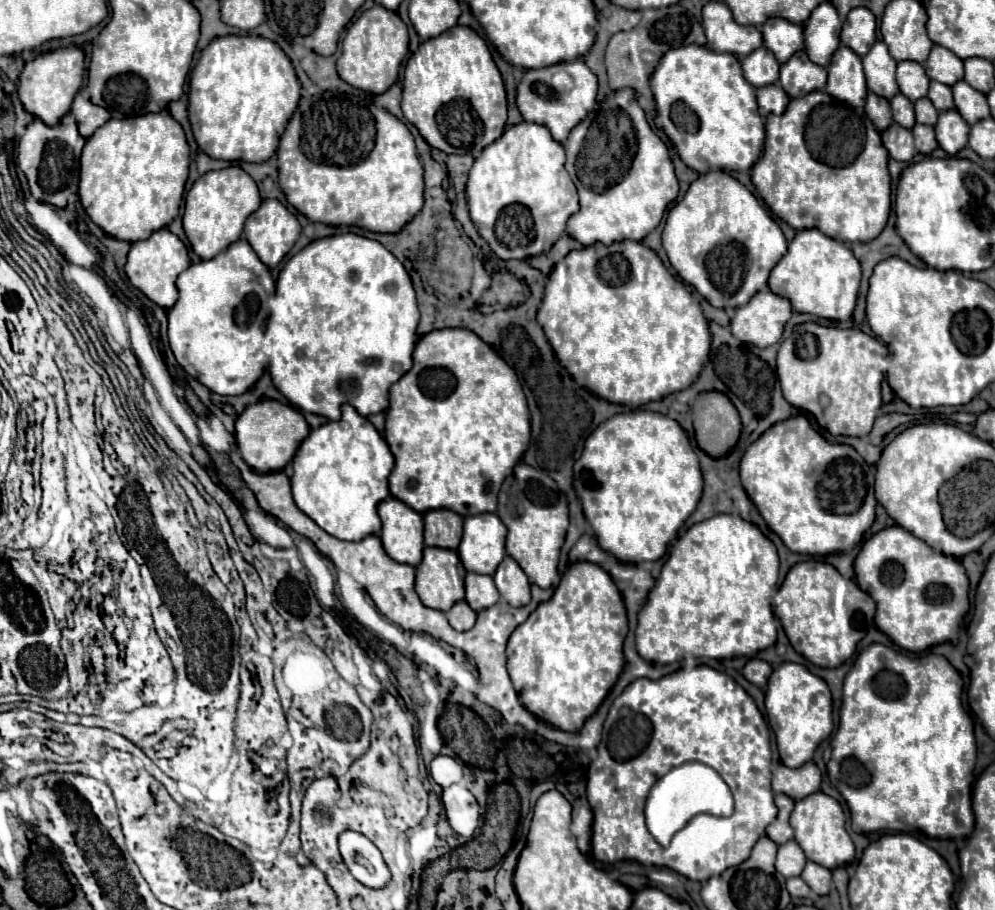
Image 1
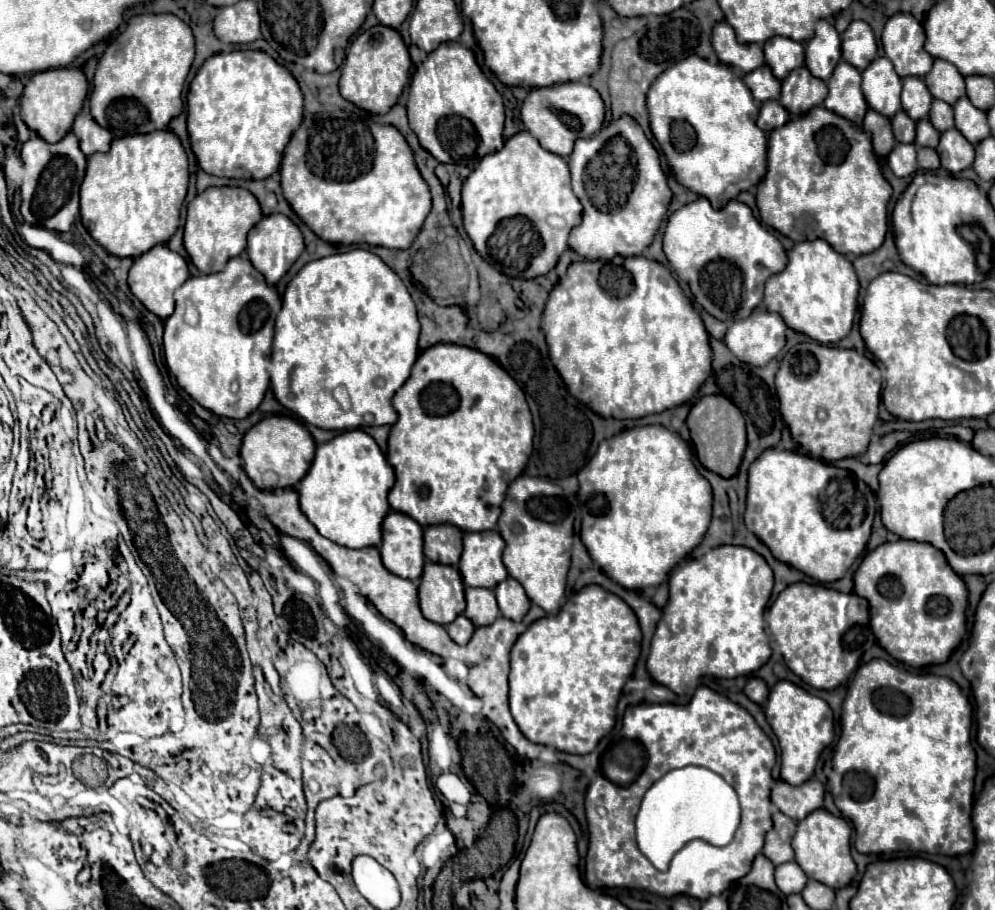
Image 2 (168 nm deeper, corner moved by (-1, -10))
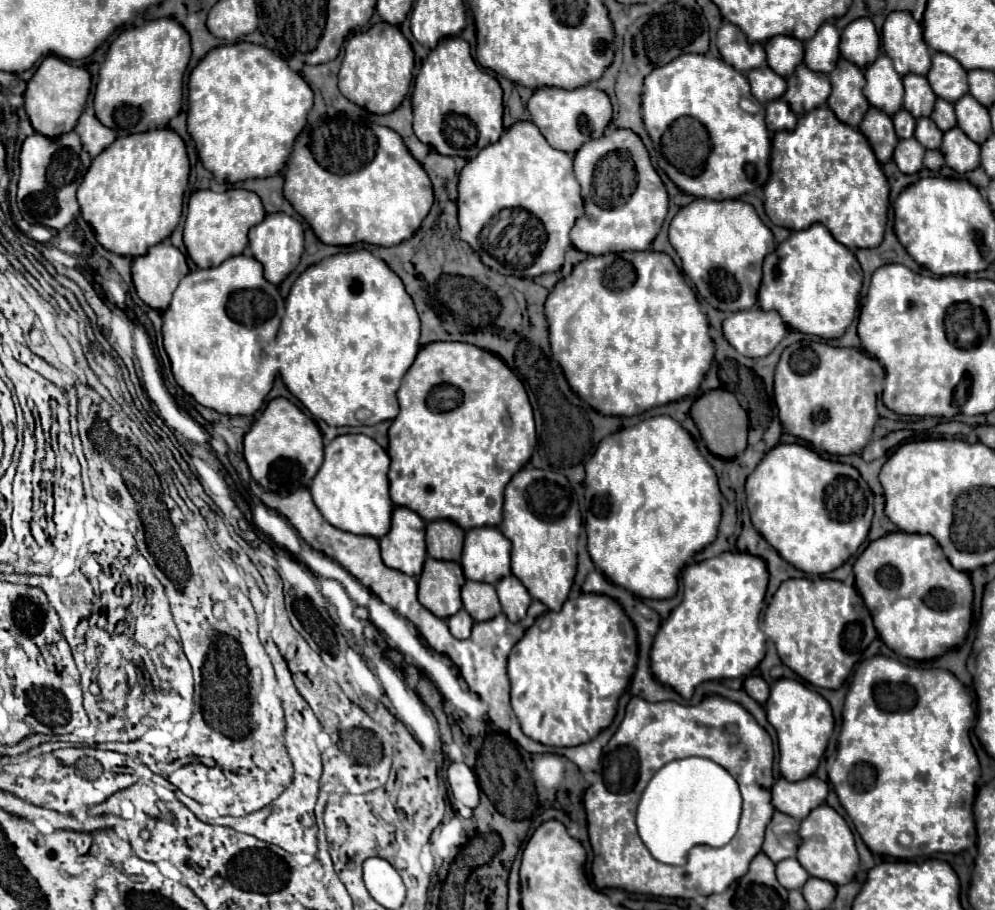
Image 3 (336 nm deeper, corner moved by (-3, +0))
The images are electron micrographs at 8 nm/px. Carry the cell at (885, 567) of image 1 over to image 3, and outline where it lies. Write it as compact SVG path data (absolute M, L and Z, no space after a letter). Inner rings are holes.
M891 532L863 550L853 572L881 640L899 656L933 660L963 644L971 624L971 580L949 564L933 536Z

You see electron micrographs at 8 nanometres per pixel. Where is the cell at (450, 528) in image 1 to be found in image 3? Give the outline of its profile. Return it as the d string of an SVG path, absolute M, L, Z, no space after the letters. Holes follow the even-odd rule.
M435 520L427 524L427 552L437 560L453 560L461 558L465 532L449 520Z

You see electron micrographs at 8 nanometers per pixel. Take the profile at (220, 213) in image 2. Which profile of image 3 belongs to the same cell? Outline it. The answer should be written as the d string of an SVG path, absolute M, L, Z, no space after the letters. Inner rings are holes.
M229 188L225 192L197 190L191 194L183 230L187 252L199 268L219 266L225 258L231 258L233 254L241 254L245 250L247 232L253 224L261 222L261 218L265 218L265 208L261 204L261 198L251 190L243 188Z

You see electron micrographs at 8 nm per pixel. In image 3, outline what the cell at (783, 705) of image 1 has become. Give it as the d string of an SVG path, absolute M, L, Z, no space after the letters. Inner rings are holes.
M781 678L771 686L771 696L765 702L767 720L775 726L779 738L779 769L784 778L791 782L807 778L817 770L829 736L833 732L833 714L829 702L815 690L807 688L799 680Z

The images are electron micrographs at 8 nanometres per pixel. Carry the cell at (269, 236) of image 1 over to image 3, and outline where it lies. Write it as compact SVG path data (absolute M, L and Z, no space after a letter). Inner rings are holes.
M285 212L267 214L259 224L255 224L249 230L249 250L263 264L265 278L269 278L269 282L279 286L283 282L283 278L291 270L295 270L295 266L299 264L299 258L303 254L303 226L295 218L287 216Z

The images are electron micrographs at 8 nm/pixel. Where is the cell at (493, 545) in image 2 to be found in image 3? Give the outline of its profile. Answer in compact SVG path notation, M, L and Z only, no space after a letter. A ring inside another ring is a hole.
M495 526L467 530L461 556L465 578L497 584L503 576L511 574L509 550L509 538Z

